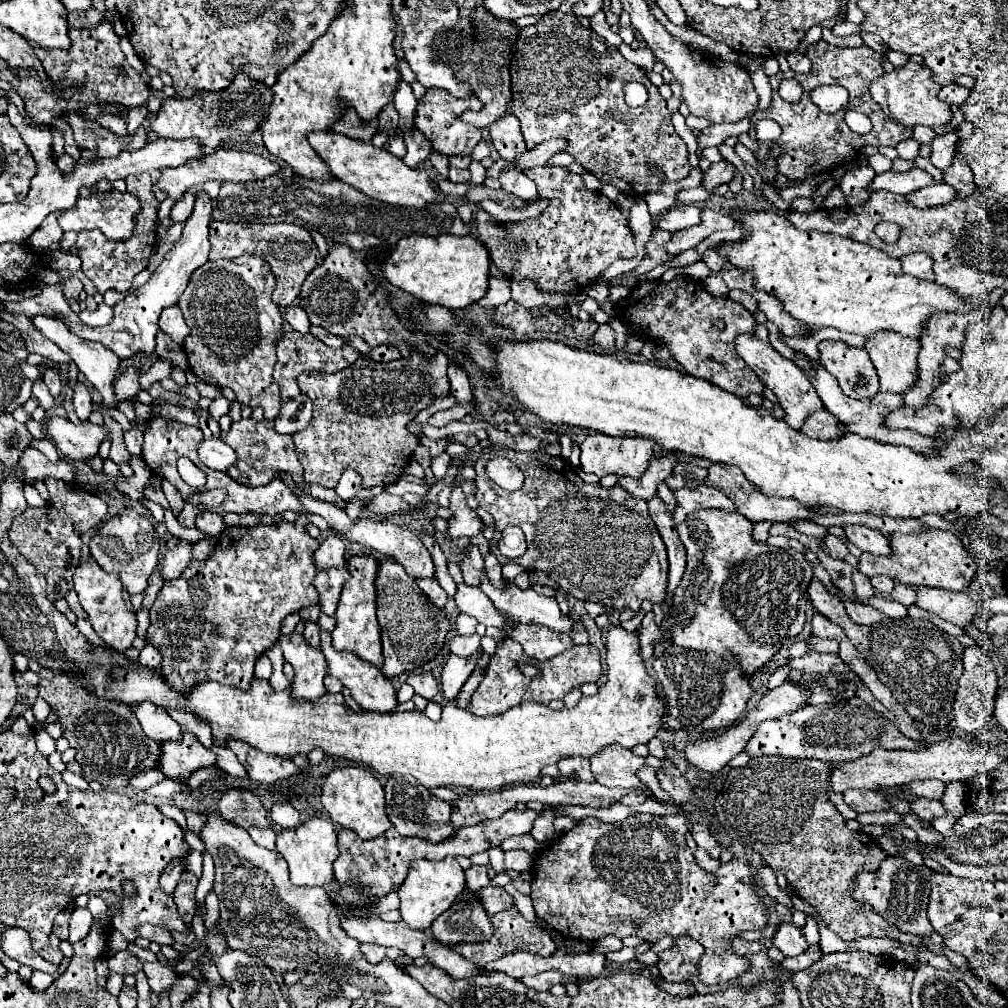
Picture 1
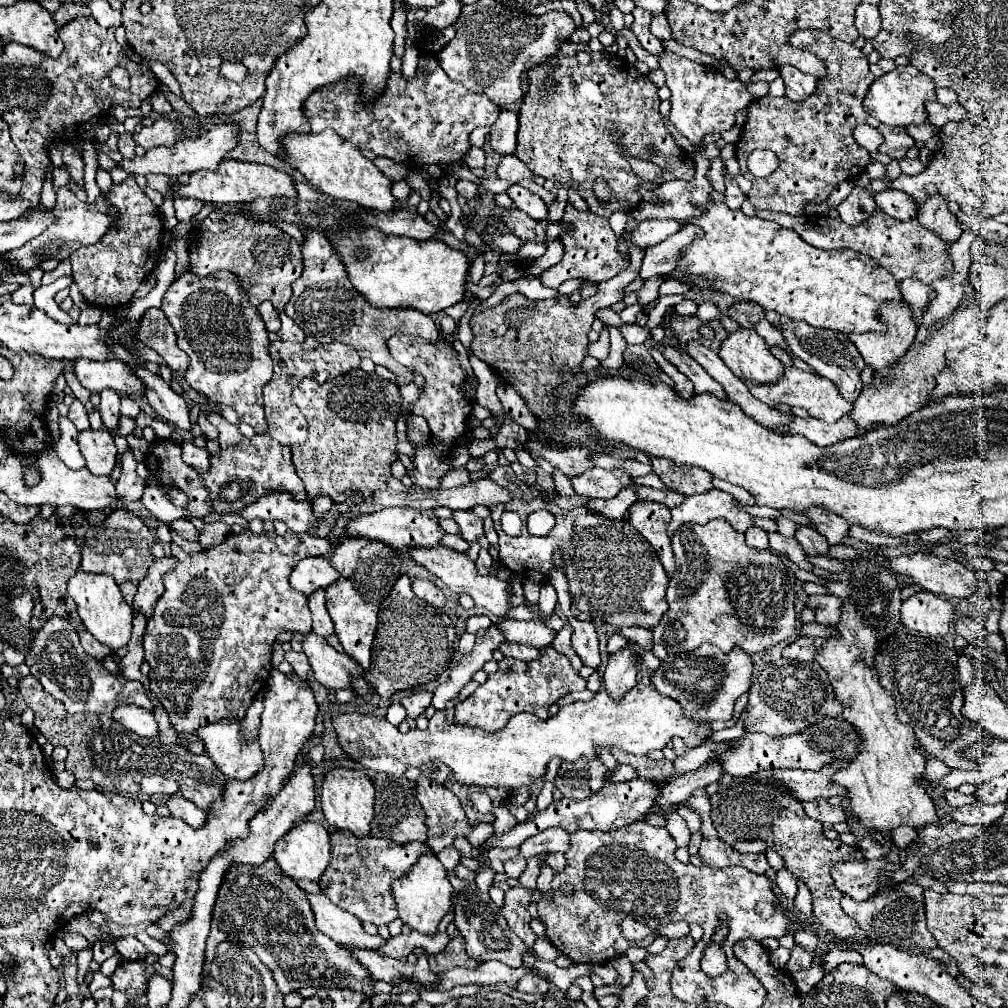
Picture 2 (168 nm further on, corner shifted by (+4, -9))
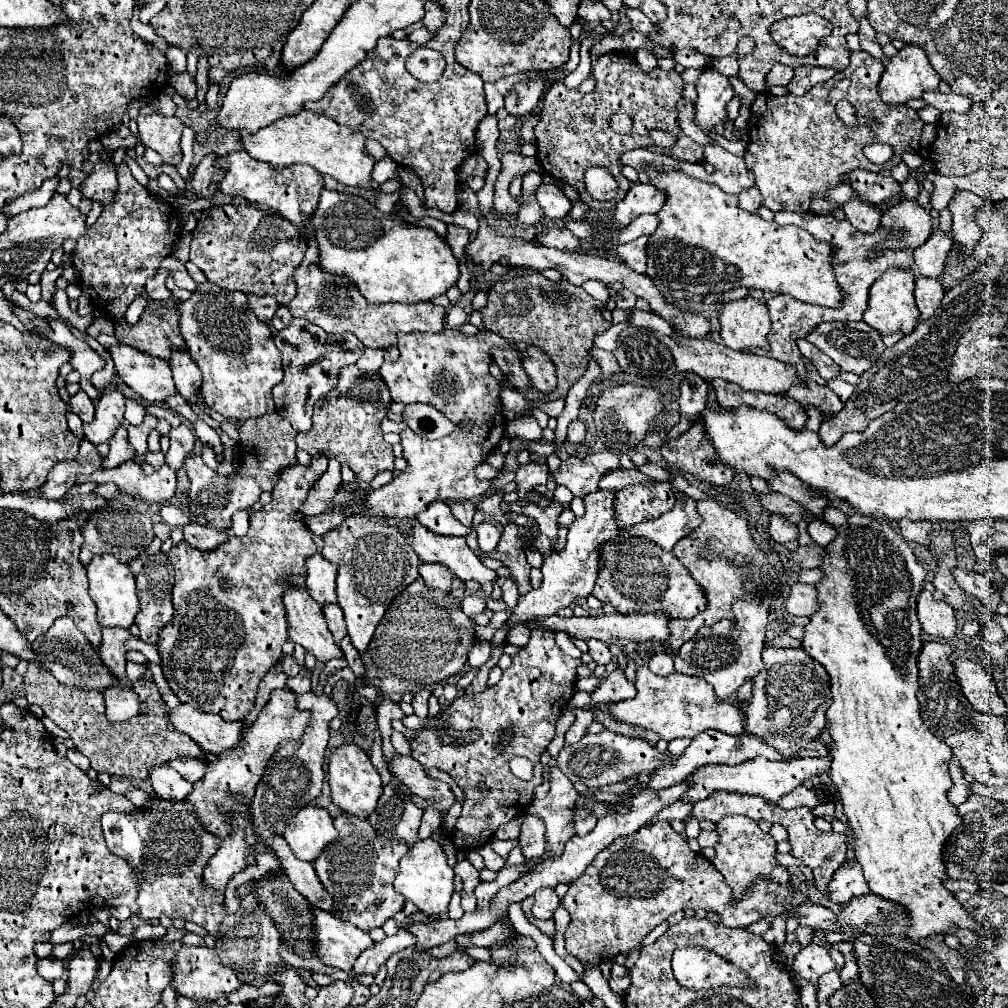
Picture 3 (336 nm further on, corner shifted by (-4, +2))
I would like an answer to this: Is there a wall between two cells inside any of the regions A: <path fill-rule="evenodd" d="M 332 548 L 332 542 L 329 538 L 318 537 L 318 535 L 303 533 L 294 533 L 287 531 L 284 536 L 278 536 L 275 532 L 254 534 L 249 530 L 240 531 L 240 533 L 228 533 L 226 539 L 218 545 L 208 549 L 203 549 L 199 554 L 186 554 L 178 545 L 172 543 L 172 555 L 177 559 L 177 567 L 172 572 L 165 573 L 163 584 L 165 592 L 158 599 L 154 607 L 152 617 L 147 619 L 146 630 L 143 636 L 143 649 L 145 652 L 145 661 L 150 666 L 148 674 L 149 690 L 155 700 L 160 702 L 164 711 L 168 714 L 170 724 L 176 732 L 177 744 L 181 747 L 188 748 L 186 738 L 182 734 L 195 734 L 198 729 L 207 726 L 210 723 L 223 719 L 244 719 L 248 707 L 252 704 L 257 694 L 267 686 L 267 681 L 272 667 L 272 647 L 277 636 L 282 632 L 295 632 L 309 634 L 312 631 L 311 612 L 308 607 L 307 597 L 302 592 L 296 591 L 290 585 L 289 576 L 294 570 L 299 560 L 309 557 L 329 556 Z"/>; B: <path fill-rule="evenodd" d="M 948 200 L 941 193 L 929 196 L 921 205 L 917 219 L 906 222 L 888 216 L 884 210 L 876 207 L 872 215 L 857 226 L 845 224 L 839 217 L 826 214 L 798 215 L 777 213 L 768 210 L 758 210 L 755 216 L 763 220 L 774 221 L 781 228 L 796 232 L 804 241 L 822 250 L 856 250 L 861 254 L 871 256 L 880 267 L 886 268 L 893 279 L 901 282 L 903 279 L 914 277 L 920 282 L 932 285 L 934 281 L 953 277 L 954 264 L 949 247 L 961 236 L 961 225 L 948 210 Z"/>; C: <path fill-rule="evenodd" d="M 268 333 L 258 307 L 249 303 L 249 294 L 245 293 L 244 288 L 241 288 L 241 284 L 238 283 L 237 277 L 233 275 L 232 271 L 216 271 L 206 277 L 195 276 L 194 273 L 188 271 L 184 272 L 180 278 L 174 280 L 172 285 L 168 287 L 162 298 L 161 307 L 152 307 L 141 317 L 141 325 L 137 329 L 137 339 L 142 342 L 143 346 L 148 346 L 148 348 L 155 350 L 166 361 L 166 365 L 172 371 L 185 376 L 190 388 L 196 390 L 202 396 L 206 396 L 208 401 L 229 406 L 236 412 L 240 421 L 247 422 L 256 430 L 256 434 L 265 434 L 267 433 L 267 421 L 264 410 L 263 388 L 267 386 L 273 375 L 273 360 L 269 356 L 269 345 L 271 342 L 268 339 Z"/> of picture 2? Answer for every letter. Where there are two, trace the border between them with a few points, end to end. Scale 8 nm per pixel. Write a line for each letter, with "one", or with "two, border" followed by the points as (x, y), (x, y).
A: one
B: two, border (917, 218), (922, 225), (946, 242), (951, 243)
C: two, border (161, 307), (163, 314), (175, 333), (177, 345), (188, 356), (189, 362), (184, 375)

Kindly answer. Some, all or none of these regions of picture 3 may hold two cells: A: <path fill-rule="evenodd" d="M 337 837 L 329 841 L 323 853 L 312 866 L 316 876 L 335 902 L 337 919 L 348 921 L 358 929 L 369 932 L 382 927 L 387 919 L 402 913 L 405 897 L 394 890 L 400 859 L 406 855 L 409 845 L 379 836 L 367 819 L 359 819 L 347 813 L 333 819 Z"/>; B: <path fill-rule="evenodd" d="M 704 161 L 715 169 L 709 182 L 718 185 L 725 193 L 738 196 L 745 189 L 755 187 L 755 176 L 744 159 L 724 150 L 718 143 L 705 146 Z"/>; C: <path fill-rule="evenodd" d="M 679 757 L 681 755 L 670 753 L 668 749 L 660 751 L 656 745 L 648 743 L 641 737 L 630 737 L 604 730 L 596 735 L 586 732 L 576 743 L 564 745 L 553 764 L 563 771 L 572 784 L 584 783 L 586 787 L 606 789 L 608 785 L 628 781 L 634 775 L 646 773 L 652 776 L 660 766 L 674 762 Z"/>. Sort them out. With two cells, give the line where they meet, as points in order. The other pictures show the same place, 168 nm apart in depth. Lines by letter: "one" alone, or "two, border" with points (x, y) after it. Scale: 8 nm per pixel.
A: one
B: one
C: one

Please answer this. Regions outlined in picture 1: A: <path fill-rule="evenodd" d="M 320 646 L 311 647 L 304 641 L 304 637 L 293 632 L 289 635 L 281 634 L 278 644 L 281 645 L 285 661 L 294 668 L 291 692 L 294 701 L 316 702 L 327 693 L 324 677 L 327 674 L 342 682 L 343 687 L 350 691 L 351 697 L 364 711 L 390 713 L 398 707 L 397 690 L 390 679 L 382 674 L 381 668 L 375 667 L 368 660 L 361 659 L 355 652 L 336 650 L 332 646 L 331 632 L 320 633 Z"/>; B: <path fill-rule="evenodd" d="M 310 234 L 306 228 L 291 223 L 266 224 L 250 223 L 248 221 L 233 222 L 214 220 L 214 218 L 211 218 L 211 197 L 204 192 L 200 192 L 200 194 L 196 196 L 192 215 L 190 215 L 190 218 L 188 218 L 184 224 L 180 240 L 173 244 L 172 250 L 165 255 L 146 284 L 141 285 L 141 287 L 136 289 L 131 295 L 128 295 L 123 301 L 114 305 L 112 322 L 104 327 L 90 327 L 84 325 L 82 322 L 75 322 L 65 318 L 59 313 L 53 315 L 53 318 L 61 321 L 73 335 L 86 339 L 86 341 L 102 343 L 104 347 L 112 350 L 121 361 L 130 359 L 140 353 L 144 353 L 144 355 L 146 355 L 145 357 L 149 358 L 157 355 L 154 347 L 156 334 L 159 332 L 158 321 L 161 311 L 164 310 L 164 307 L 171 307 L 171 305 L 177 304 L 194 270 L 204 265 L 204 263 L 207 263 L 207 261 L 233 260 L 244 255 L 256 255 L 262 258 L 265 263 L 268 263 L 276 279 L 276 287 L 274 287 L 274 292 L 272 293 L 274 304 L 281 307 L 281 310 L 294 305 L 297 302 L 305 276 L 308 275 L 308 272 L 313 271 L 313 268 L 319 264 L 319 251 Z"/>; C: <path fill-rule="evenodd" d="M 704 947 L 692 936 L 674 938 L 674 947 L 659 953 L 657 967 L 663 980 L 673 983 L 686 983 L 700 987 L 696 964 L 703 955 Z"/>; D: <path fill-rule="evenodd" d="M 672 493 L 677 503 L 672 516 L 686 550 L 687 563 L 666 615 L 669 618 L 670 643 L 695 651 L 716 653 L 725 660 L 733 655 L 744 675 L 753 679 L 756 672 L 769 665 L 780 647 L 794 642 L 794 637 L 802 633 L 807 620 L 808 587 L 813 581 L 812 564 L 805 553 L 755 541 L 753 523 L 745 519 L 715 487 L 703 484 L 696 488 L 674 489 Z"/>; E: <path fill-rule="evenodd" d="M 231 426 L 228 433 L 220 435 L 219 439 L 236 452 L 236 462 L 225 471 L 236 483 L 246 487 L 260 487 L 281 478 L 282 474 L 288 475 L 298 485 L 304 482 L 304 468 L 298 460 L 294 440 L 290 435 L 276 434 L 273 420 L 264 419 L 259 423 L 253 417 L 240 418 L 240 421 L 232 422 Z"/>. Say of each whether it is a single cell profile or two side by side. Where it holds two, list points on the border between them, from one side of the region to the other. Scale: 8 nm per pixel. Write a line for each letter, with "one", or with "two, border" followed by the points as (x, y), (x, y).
A: two, border (319, 646), (324, 660), (328, 673)
B: two, border (210, 217), (208, 224), (208, 240), (210, 243), (207, 254), (208, 260)
C: one
D: two, border (735, 510), (728, 511), (723, 508), (714, 507), (699, 508), (690, 512), (677, 524)
E: one

